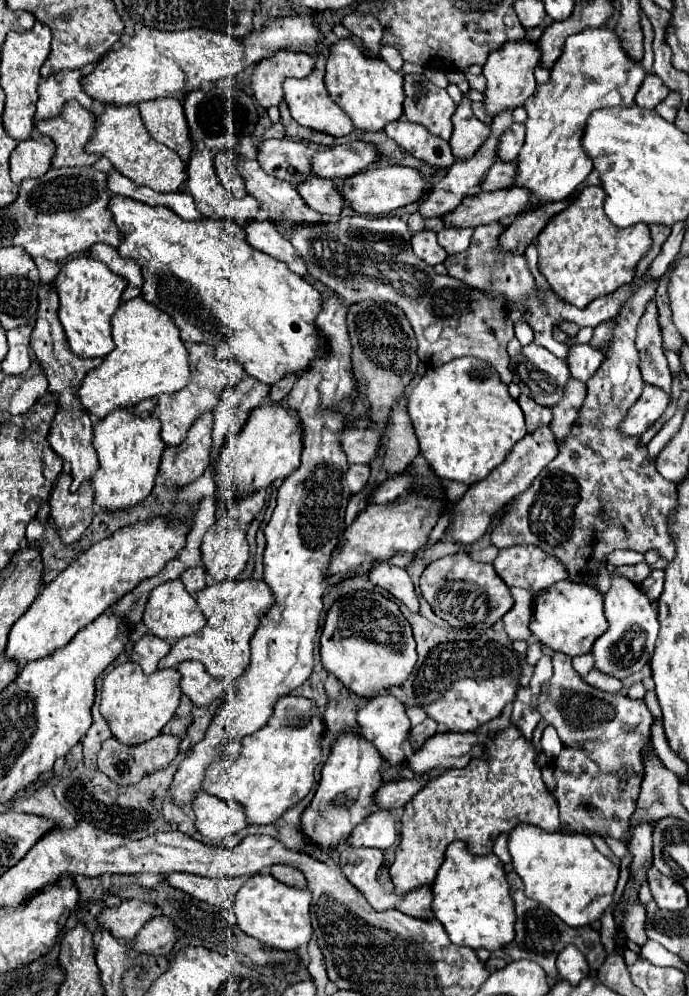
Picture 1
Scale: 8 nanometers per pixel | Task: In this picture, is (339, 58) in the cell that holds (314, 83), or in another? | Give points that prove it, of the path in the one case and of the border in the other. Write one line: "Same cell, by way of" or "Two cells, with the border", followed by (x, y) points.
Two cells, with the border (325, 72), (324, 83), (326, 84), (326, 89), (328, 90), (330, 97), (349, 115), (351, 122), (354, 124), (355, 130)

